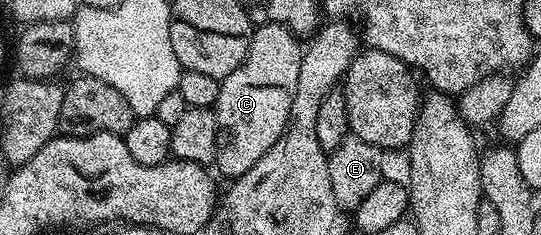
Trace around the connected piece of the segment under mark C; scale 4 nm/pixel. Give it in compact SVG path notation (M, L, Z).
M266 22L253 31L253 39L245 57L245 63L231 76L220 79L217 111L218 166L229 180L243 176L267 152L271 144L283 136L291 112L291 100L295 100L295 84L299 81L299 64L303 46L298 35L278 22Z

